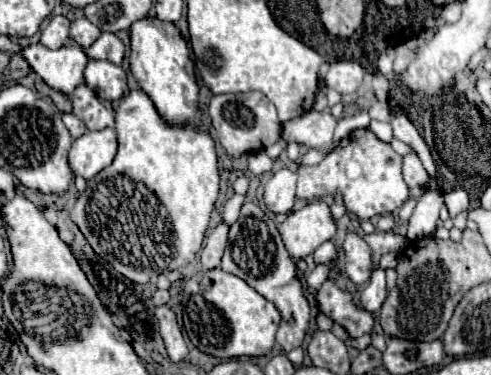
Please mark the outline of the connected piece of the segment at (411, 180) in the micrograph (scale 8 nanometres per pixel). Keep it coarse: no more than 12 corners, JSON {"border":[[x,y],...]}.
{"border":[[418,155],[404,157],[404,181],[410,189],[430,181]]}

